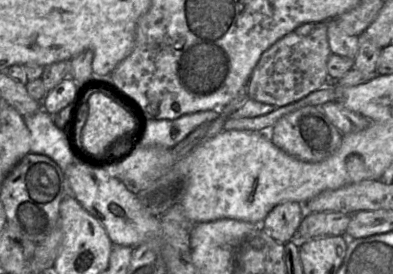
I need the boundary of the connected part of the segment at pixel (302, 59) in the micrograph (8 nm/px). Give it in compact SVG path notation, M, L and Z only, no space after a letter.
M326 22L315 23L307 36L287 34L262 54L247 84L248 98L276 108L299 101L327 83L330 54Z

